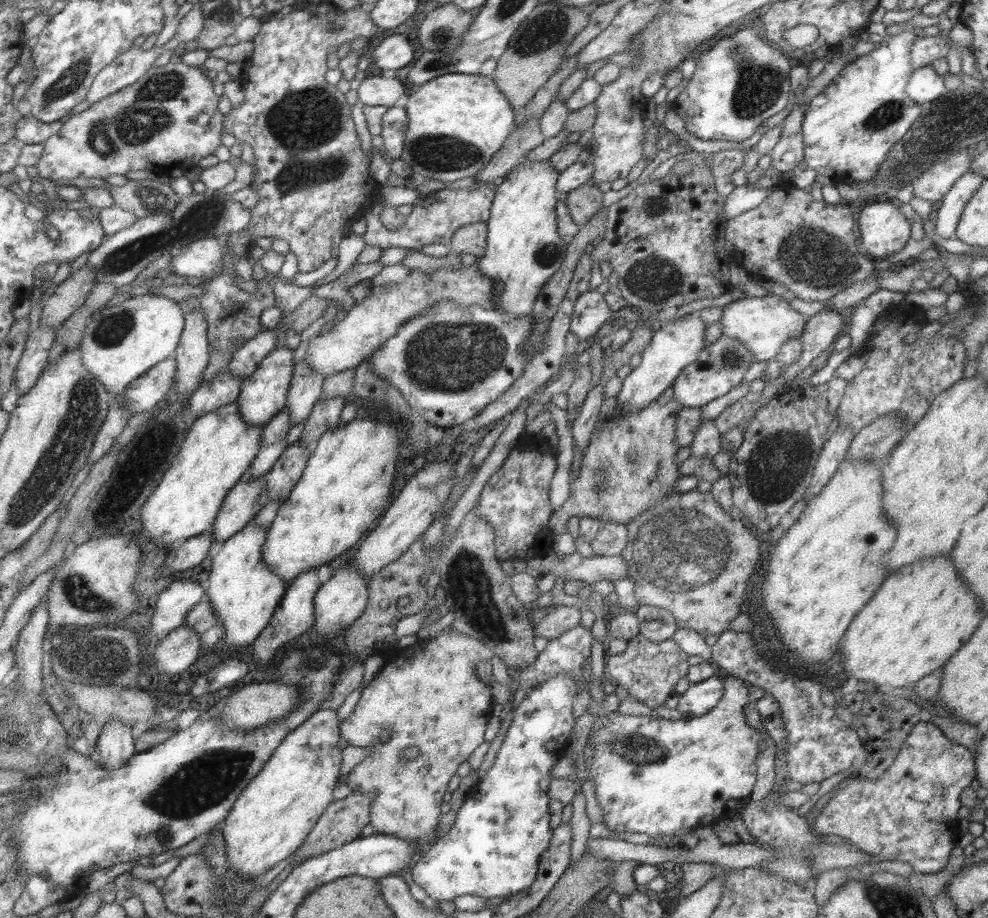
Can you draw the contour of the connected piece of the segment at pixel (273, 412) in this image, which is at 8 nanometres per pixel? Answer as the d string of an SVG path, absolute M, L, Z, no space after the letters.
M283 346L274 348L265 358L262 358L257 368L241 381L239 393L234 400L237 402L237 411L241 419L251 426L263 426L273 416L276 416L284 408L287 398L289 379L293 375L293 350Z

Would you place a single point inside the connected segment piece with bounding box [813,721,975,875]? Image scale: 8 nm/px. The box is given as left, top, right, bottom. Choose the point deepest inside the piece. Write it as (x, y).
(909, 813)

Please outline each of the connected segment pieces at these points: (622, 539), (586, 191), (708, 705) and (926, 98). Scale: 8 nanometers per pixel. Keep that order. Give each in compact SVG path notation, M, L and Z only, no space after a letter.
M615 521L605 522L590 542L595 556L617 556L626 544L626 524Z
M586 183L570 190L565 202L573 223L583 226L602 208L602 193L597 185L592 186Z
M719 673L710 678L690 684L689 688L679 695L676 709L683 712L685 718L701 716L709 712L722 695L722 678Z
M930 65L916 68L905 85L905 94L915 102L931 102L947 93L943 84L943 75L938 75Z

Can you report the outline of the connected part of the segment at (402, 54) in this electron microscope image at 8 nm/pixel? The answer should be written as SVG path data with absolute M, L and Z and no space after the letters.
M393 34L381 41L373 50L373 65L385 74L391 74L397 68L406 68L413 62L413 46L401 34Z

